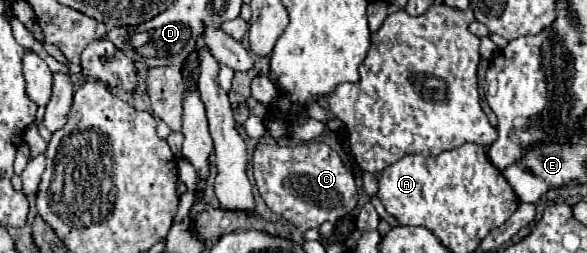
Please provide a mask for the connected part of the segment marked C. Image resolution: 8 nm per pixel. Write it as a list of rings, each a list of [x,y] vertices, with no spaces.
[[[259,143],[253,155],[253,171],[267,207],[293,223],[299,231],[319,227],[323,221],[335,223],[357,205],[353,173],[343,165],[339,153],[325,143],[303,143],[295,147]]]

